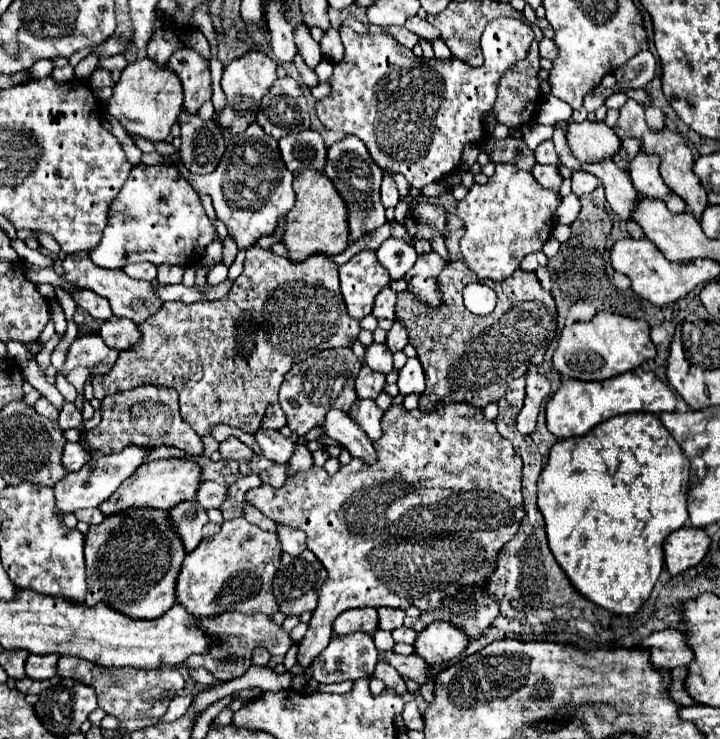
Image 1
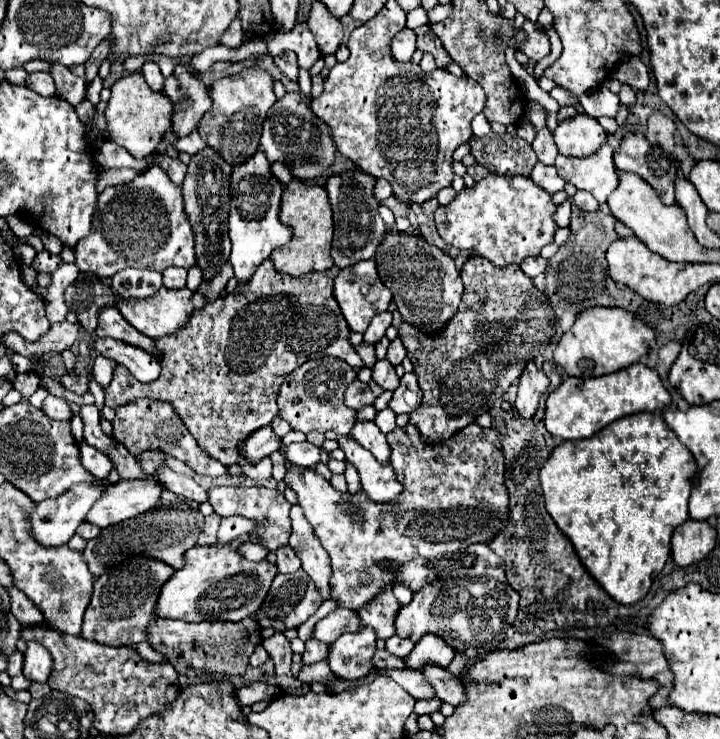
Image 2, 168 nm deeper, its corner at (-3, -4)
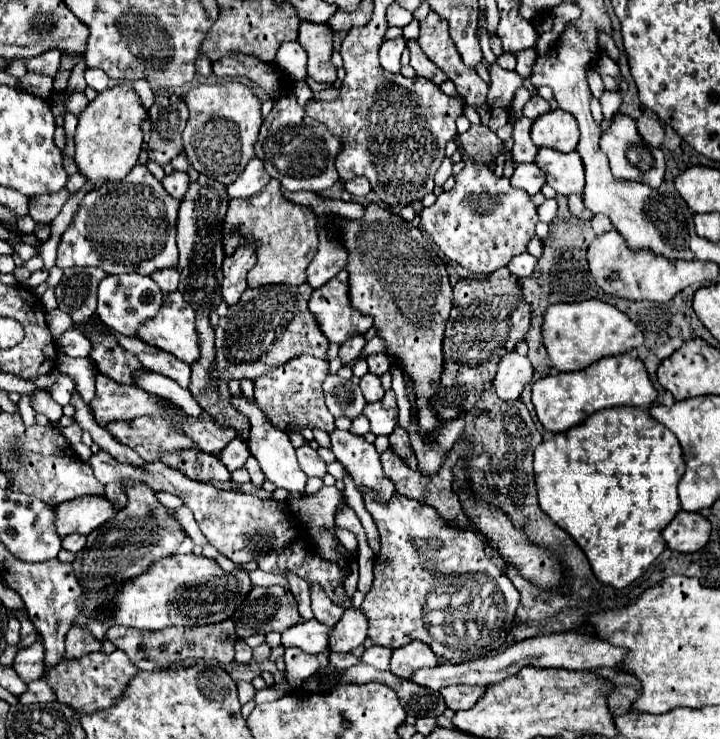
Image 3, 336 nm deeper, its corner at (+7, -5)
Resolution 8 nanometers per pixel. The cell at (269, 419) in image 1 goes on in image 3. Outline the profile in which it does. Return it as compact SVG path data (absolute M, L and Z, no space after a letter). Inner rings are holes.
M236 437L232 443L226 445L226 449L220 453L220 461L226 465L226 469L232 473L240 467L244 467L244 461L250 457L250 449L248 449L248 441L244 441L242 437Z

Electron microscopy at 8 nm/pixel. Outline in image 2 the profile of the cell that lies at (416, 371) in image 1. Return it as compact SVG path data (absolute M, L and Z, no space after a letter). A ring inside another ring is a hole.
M404 374L400 380L400 386L394 390L392 400L388 402L388 408L394 414L410 414L414 412L422 402L422 392L418 388L414 374Z

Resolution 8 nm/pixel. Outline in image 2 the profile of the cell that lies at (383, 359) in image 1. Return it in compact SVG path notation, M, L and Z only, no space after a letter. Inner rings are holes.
M378 360L376 366L372 368L372 380L382 388L394 392L400 384L400 378L394 372L394 366L388 364L388 360Z

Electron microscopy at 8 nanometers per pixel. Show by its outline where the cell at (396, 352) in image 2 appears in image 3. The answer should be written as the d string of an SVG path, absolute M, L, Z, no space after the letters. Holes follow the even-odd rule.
M374 353L374 355L368 355L368 371L370 373L376 373L376 375L382 375L390 369L390 359L386 353Z

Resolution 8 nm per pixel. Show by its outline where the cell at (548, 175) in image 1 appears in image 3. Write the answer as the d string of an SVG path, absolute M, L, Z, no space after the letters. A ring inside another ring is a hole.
M528 163L528 165L514 167L510 183L516 189L524 189L528 195L536 195L546 181L544 181L544 173L540 173L540 167L536 167L534 163Z

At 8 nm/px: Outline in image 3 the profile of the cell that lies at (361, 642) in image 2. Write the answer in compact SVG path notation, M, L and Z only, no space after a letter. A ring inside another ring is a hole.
M346 609L342 619L334 625L330 633L330 651L332 653L350 653L364 643L368 635L368 623L360 609Z

